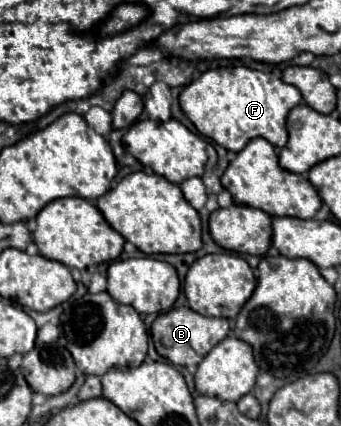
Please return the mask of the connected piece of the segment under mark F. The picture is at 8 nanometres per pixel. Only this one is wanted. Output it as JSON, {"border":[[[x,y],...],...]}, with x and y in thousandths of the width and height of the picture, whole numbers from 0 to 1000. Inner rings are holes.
{"border":[[[733,157],[598,167],[528,218],[528,251],[575,303],[645,345],[692,359],[745,322],[774,322],[804,345],[827,350],[845,331],[839,275],[874,242],[886,242],[886,223],[862,200],[833,195],[798,171],[768,171]]]}

